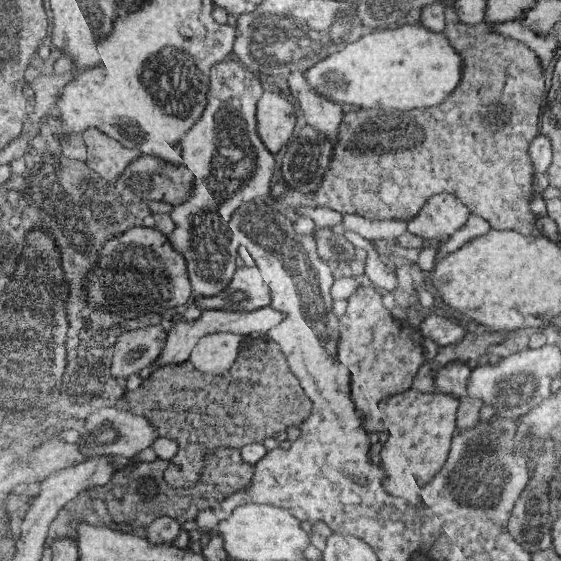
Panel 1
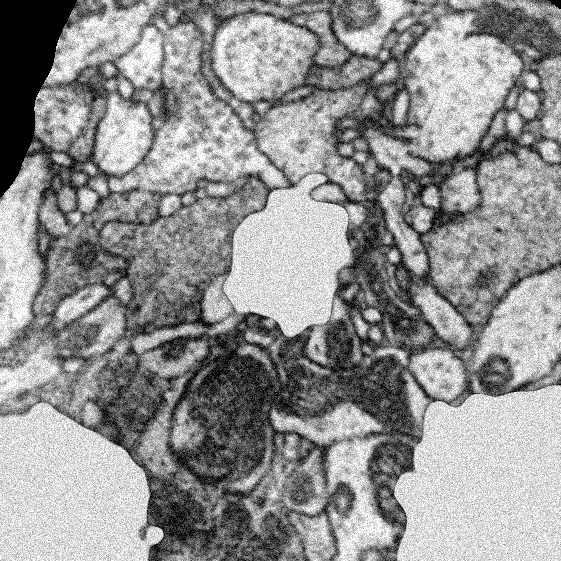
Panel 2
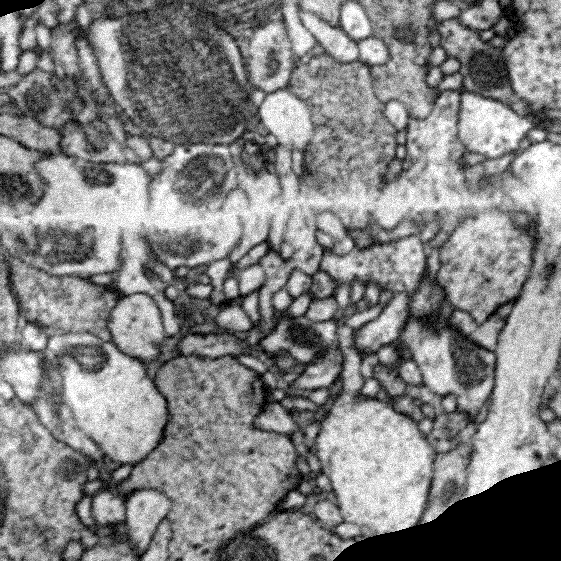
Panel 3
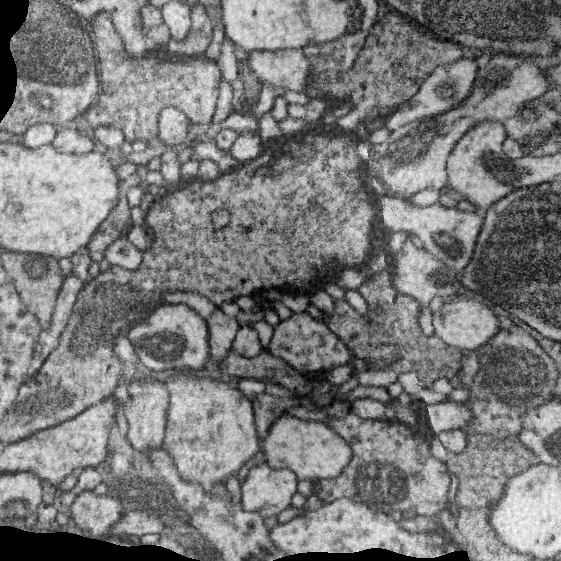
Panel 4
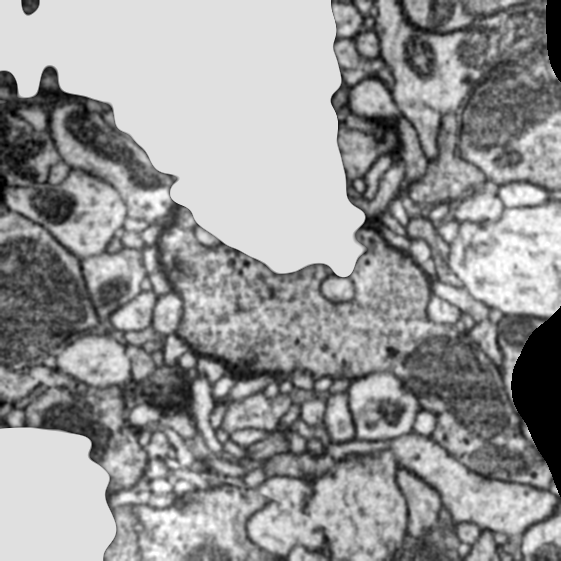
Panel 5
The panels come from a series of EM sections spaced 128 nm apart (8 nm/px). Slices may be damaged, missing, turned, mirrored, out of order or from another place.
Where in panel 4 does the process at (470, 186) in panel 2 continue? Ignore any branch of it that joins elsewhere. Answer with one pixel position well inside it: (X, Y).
(172, 125)

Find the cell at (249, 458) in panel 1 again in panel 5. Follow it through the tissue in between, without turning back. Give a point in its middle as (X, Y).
(160, 445)

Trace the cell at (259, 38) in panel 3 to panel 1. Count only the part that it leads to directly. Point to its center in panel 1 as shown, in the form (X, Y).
(136, 350)

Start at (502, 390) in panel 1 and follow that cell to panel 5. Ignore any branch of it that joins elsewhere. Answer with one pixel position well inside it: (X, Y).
(383, 408)

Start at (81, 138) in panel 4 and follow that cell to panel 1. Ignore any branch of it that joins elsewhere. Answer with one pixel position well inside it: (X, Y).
(560, 211)

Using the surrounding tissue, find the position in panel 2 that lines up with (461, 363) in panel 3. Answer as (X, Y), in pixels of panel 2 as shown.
(345, 28)

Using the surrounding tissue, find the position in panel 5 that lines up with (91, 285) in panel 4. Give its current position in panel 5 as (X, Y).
(470, 346)

